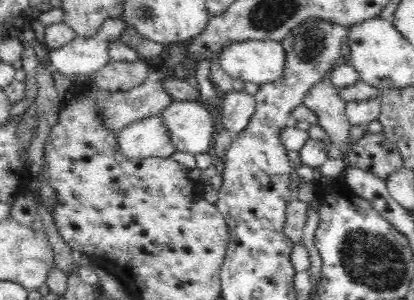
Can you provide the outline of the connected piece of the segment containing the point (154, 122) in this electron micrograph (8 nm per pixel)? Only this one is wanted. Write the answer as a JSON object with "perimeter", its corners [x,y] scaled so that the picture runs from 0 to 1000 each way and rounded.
{"perimeter":[[[382,387],[324,407],[319,420],[300,427],[285,447],[280,480],[290,520],[314,540],[338,540],[362,527],[411,527],[430,513],[425,487],[411,467],[411,447],[401,440]]]}

